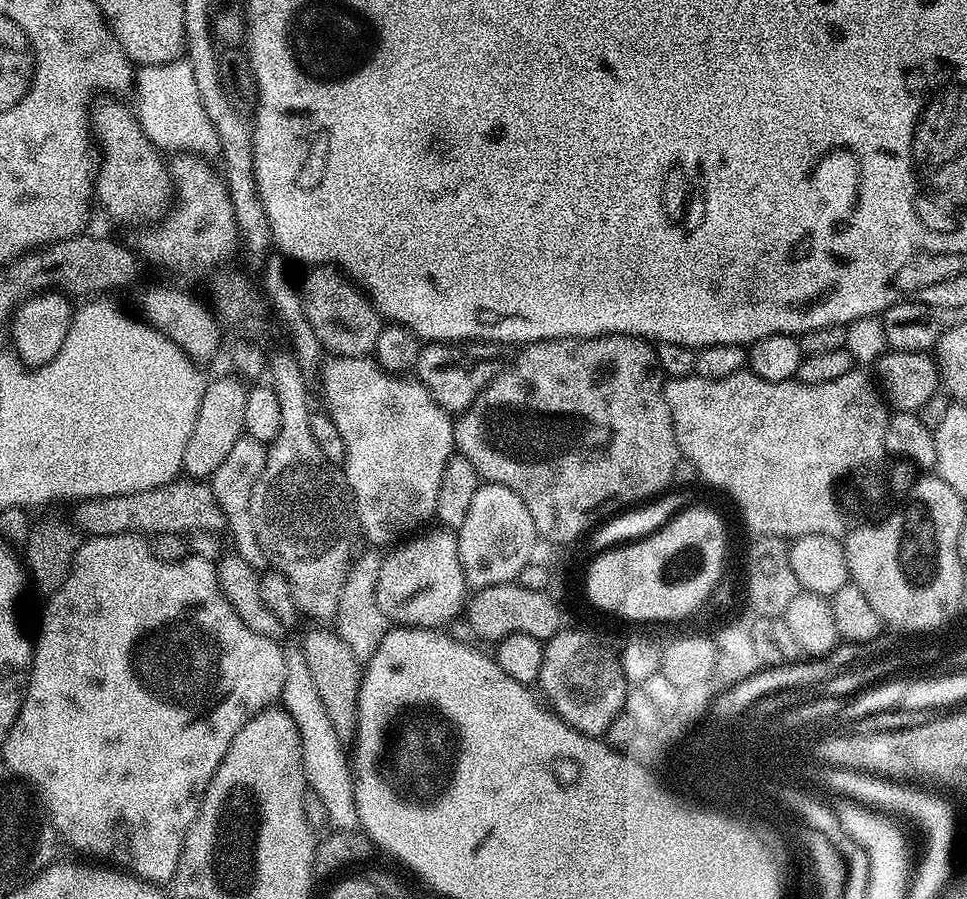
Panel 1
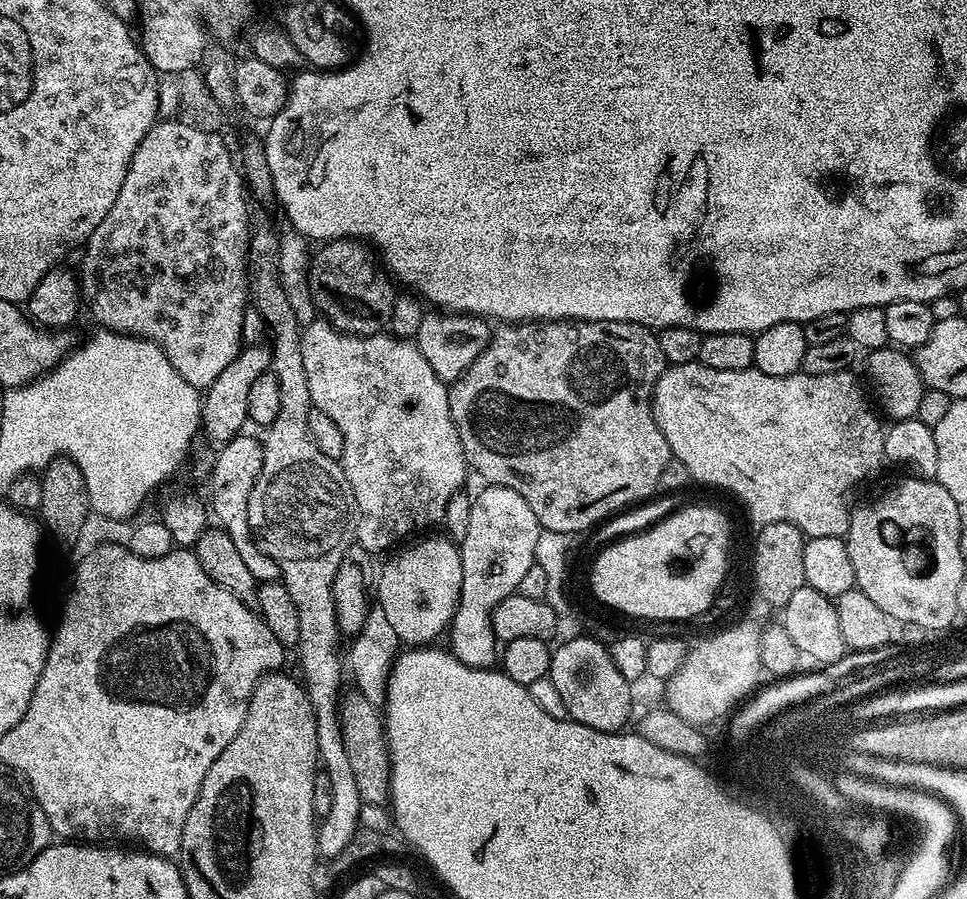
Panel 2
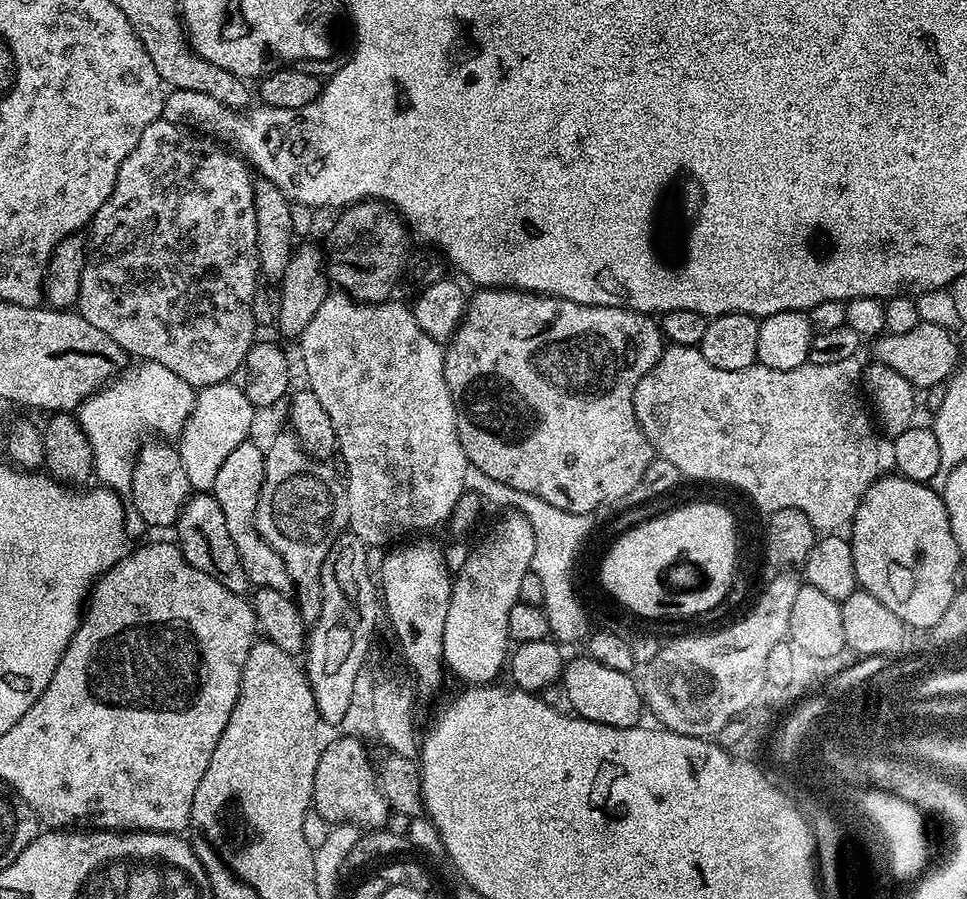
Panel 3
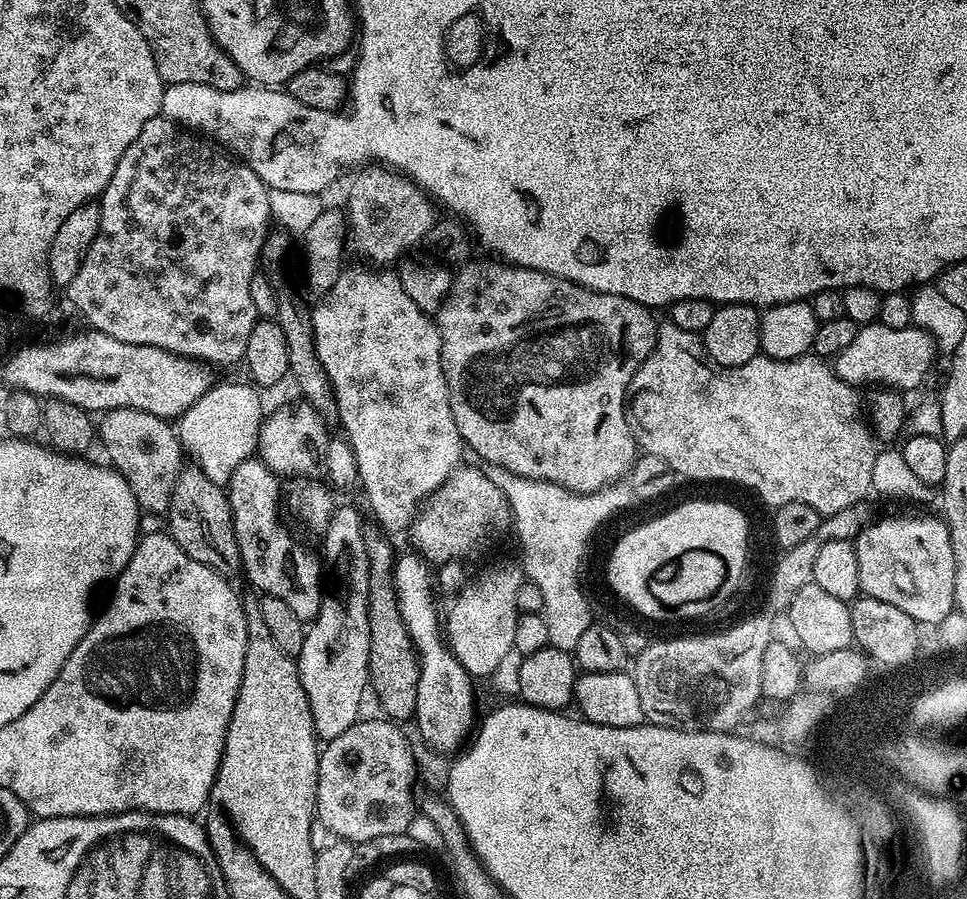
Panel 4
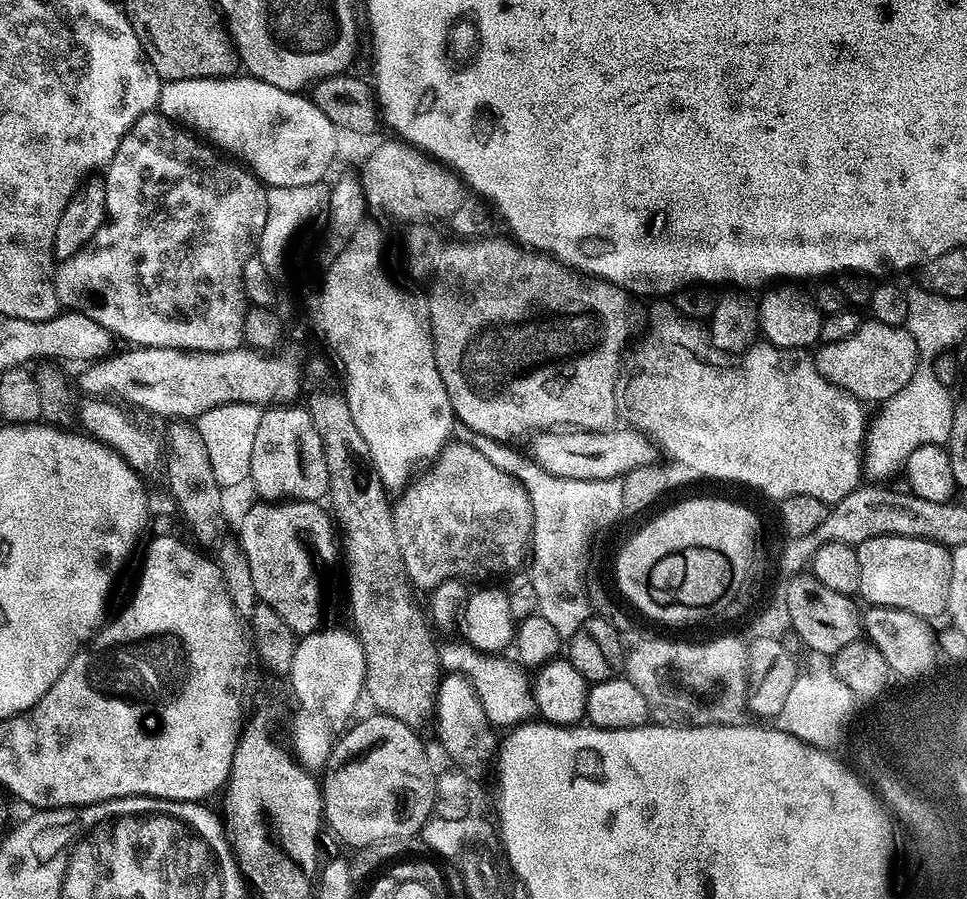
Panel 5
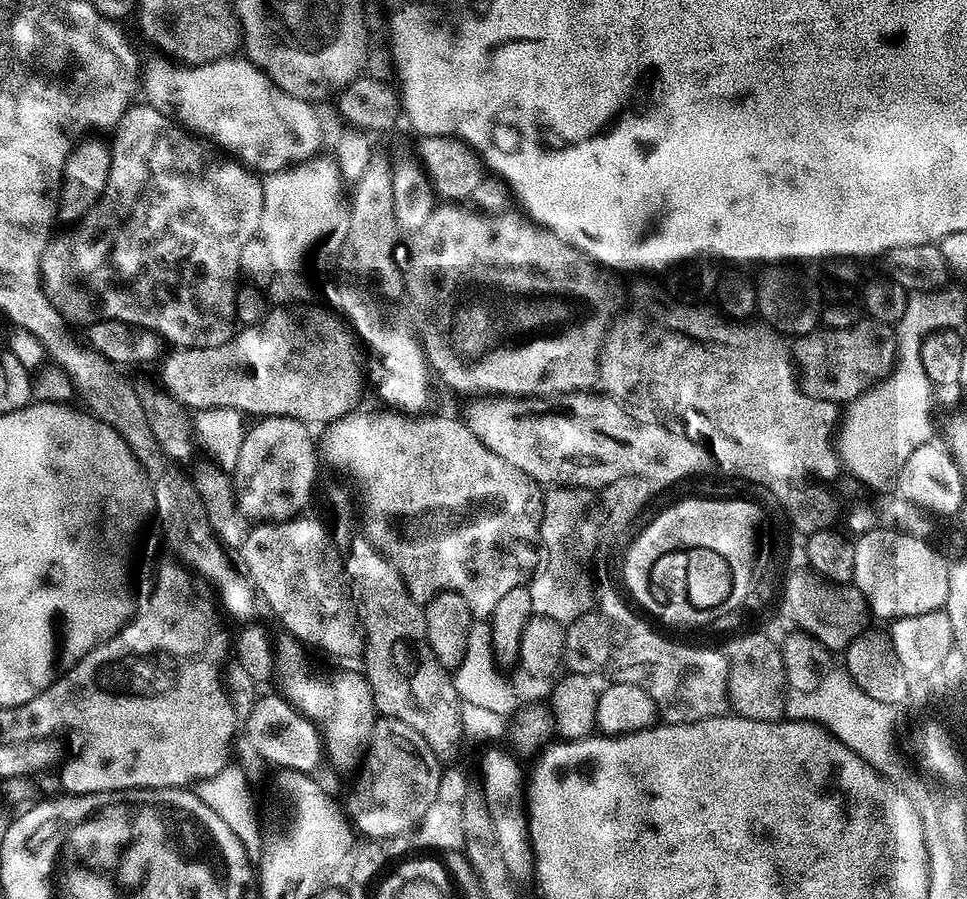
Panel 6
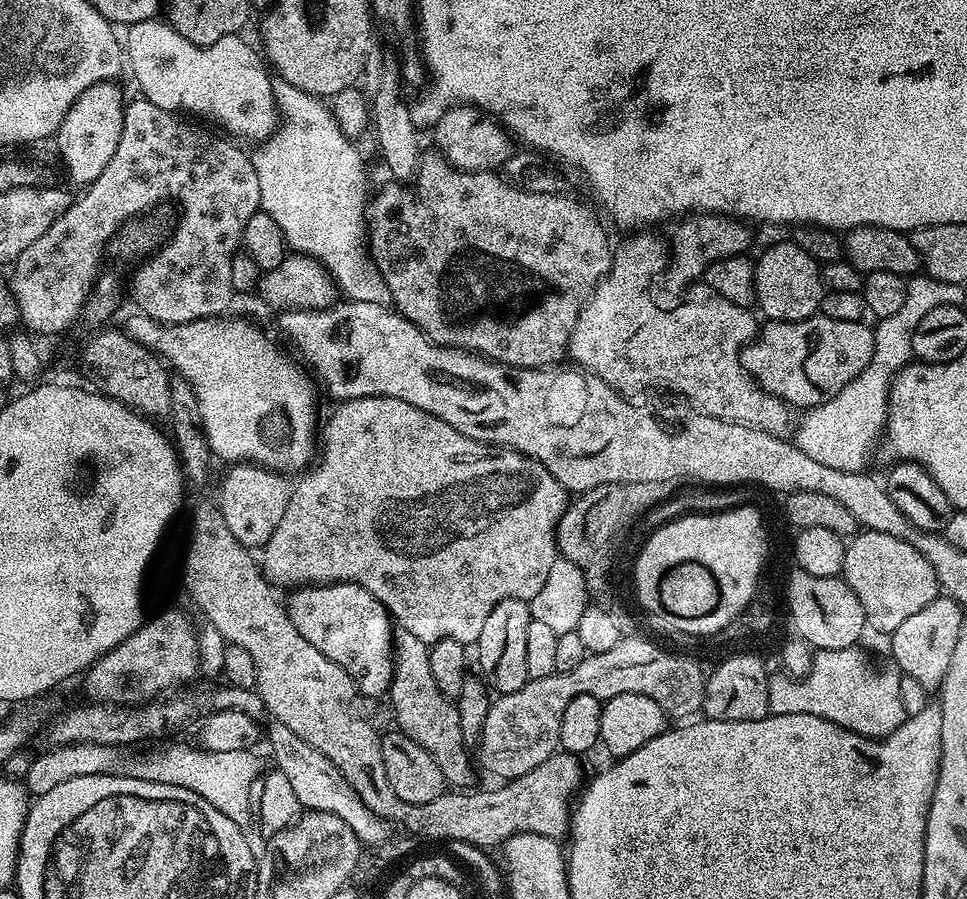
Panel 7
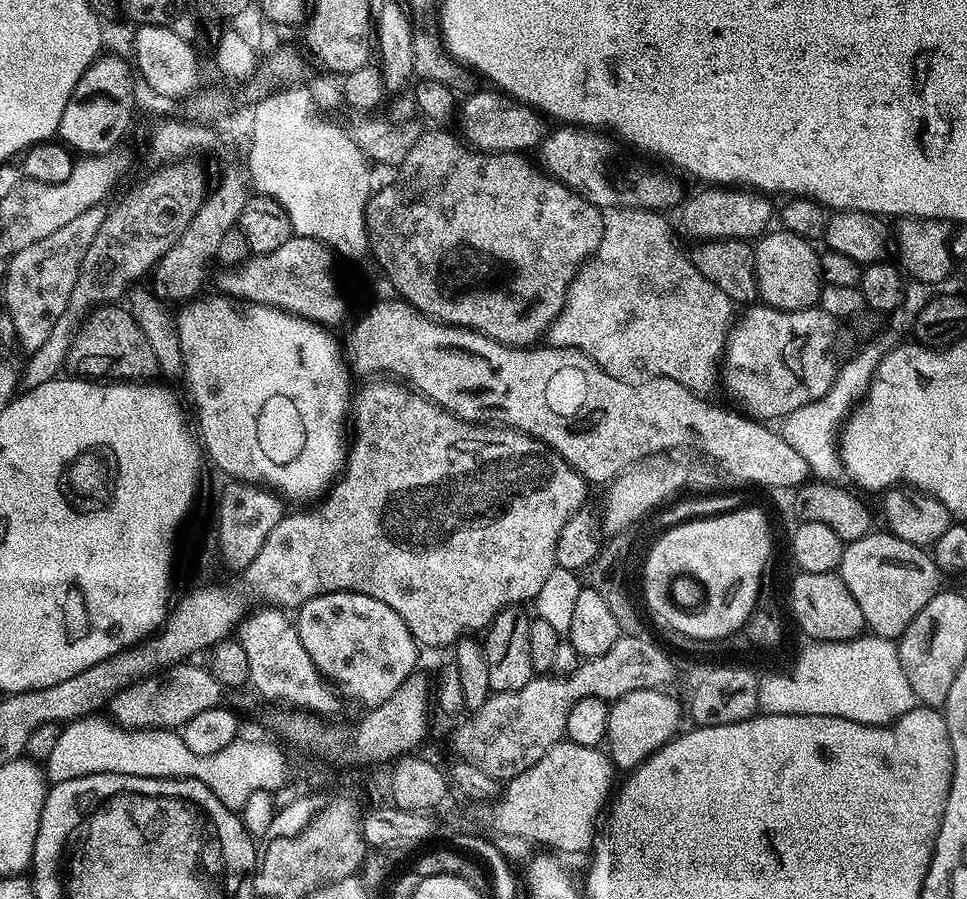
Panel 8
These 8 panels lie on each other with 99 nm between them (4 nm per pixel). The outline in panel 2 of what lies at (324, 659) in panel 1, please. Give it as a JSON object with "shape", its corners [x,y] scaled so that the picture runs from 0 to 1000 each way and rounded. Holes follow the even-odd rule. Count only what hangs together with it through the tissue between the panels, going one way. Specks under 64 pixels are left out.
{"shape":[[[369,768],[355,771],[350,791],[352,793],[352,811],[356,822],[356,833],[362,843],[362,857],[366,857],[366,870],[370,870],[373,891],[377,895],[400,895],[403,890],[401,880],[403,846],[401,844],[401,825],[397,822],[394,793]]]}

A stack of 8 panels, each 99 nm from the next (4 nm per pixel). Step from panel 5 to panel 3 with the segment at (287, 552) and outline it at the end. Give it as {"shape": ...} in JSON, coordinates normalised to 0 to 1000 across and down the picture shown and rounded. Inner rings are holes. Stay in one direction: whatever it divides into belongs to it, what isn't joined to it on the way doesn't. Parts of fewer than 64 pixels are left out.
{"shape":[[[261,493],[248,494],[234,508],[234,514],[230,515],[225,529],[221,533],[218,548],[223,553],[225,563],[230,563],[234,586],[238,590],[238,598],[242,598],[242,607],[246,607],[246,621],[250,621],[250,630],[254,630],[257,646],[270,654],[298,661],[303,657],[303,652],[296,625],[276,605],[265,587],[265,564],[269,558],[269,546],[273,536],[274,499]]]}

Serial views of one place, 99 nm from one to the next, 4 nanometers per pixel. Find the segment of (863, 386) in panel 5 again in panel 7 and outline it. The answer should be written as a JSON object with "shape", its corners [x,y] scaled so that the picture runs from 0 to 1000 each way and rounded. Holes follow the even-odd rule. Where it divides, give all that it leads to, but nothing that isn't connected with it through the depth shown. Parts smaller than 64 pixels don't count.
{"shape":[[[842,350],[832,356],[799,356],[791,359],[784,373],[767,393],[769,410],[777,416],[779,423],[796,440],[802,440],[816,452],[824,449],[827,456],[844,454],[867,439],[900,403],[906,386],[905,368],[897,365],[897,359],[867,358],[857,352]]]}

